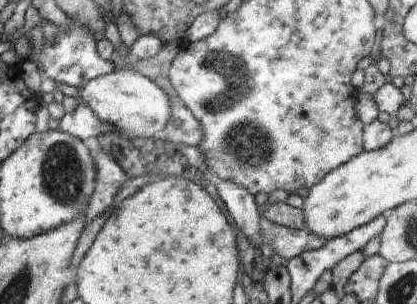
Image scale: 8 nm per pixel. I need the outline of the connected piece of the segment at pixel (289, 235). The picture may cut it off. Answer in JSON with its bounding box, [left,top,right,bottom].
[260,220,330,259]

